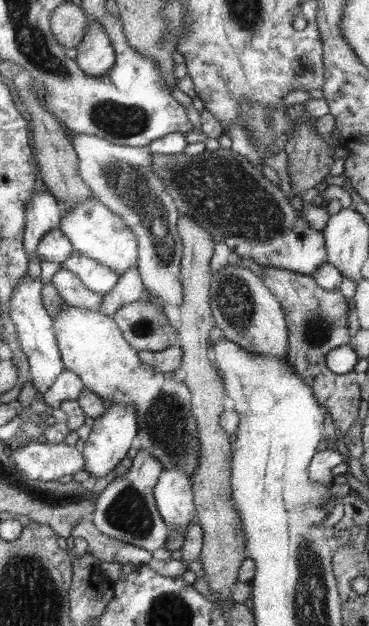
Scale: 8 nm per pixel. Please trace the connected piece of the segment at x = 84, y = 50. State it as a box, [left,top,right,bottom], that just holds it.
[75,20,115,76]

